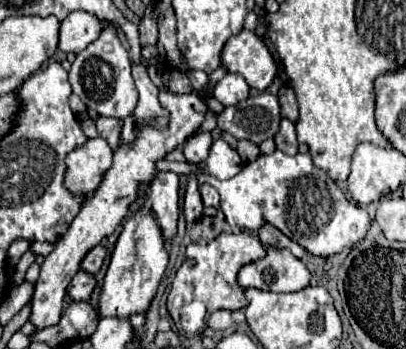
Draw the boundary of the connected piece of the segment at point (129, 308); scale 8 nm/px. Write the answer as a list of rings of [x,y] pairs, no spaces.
[[[144,205],[124,223],[124,229],[116,239],[116,245],[104,275],[100,299],[98,299],[98,319],[110,317],[110,315],[118,319],[128,319],[132,315],[146,313],[158,291],[166,265],[168,265],[168,247],[166,247],[162,229],[156,221],[154,211],[148,205]]]

